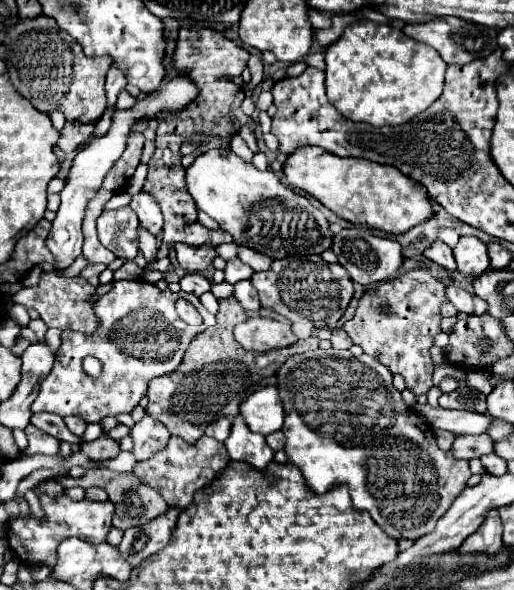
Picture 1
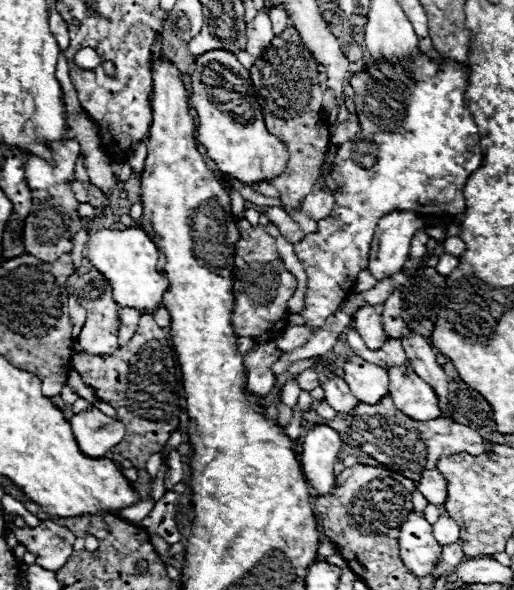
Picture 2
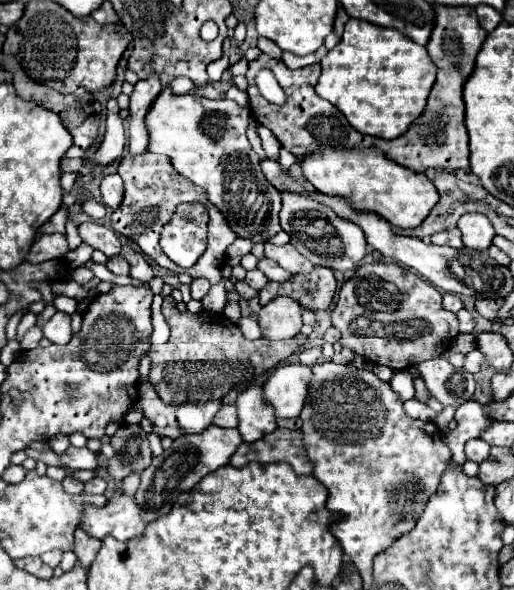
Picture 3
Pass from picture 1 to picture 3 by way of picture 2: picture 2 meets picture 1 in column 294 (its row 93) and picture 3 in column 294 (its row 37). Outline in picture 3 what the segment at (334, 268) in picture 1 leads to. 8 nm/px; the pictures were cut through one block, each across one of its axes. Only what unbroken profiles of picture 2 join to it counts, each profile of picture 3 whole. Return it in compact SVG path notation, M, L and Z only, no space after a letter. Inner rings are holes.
M318 266L312 274L294 274L288 282L268 282L260 292L260 304L264 306L276 296L290 296L304 308L320 310L328 308L336 292L336 278L330 268Z

